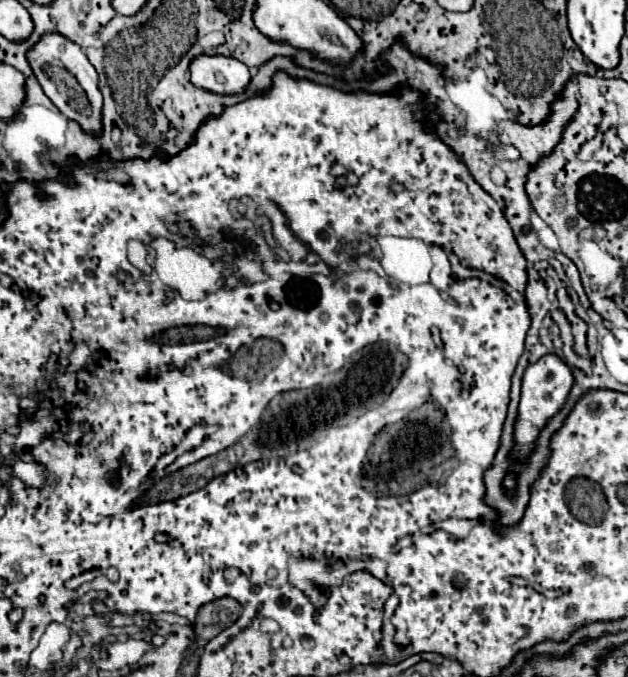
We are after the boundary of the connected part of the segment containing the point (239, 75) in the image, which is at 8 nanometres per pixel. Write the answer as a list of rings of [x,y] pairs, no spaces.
[[[198,55],[190,63],[190,81],[206,91],[230,95],[240,93],[248,85],[250,73],[248,67],[234,57]]]

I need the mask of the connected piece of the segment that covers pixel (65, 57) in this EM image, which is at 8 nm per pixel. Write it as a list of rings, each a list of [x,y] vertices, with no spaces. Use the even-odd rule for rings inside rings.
[[[44,33],[38,43],[28,49],[26,53],[26,59],[42,87],[42,91],[46,93],[46,97],[60,109],[60,113],[68,119],[74,119],[78,121],[82,127],[86,127],[86,131],[90,133],[96,133],[102,123],[100,123],[100,109],[102,109],[102,95],[100,95],[100,89],[98,89],[98,73],[96,69],[90,65],[88,57],[84,55],[84,51],[74,43],[70,41],[68,37],[60,35],[60,33]],[[76,89],[82,89],[86,93],[86,99],[88,99],[88,111],[74,111],[74,103],[72,103],[72,97],[68,97],[64,91],[76,91]]]

